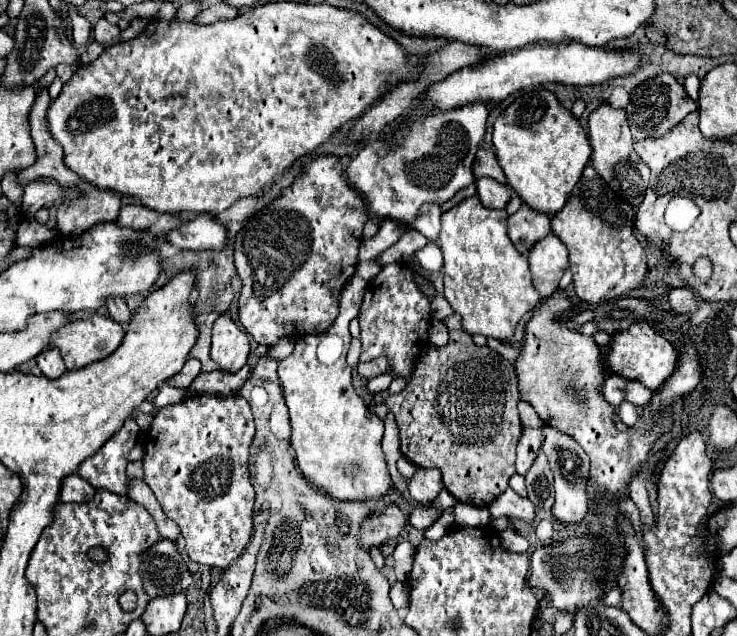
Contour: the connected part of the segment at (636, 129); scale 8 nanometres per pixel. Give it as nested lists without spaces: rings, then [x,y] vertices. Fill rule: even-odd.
[[[661,72],[655,78],[649,78],[639,86],[635,86],[635,90],[631,92],[631,100],[625,108],[629,128],[635,140],[659,138],[665,132],[669,132],[675,124],[679,124],[689,112],[695,112],[695,110],[697,110],[697,104],[687,96],[683,84],[669,72]]]

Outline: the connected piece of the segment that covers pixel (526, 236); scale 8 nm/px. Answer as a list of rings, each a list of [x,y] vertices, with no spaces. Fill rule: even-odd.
[[[523,204],[513,216],[509,216],[509,238],[523,256],[527,256],[533,244],[537,244],[547,234],[551,234],[549,216],[531,210],[527,204]]]

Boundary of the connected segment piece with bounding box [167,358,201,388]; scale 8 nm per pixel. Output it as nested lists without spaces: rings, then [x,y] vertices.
[[[187,358],[185,366],[181,368],[181,372],[175,374],[175,376],[171,376],[167,380],[167,384],[169,386],[175,386],[175,388],[189,388],[191,382],[197,378],[199,372],[201,372],[201,362],[195,360],[195,358]]]

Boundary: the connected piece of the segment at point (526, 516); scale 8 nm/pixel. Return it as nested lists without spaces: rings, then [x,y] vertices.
[[[507,488],[499,498],[495,498],[495,502],[489,504],[489,512],[491,512],[491,520],[499,516],[507,516],[507,518],[519,518],[525,522],[533,522],[537,514],[537,506],[529,502],[529,498],[523,498],[515,494],[511,488]]]

